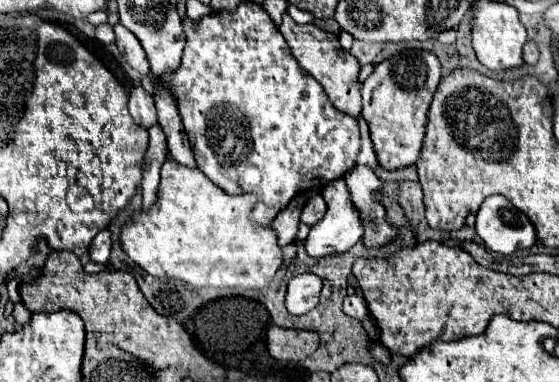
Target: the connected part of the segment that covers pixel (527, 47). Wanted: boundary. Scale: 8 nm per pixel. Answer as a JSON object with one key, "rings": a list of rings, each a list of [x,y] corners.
{"rings":[[[534,40],[526,42],[526,44],[524,44],[524,60],[526,60],[526,64],[536,64],[536,62],[538,62],[538,58],[540,58],[538,44],[536,44]]]}

